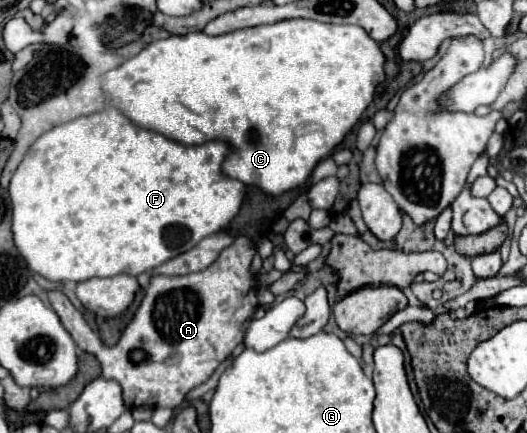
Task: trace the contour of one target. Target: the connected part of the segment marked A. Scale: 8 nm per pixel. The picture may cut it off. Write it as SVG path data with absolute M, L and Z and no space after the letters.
M237 237L205 271L179 277L151 275L137 315L123 331L121 341L113 347L103 345L63 291L49 291L49 301L79 349L93 353L101 363L103 377L121 385L123 401L129 409L141 405L175 409L183 403L185 395L205 383L221 361L243 341L249 317L257 307L257 283L249 271L251 259L251 241Z

